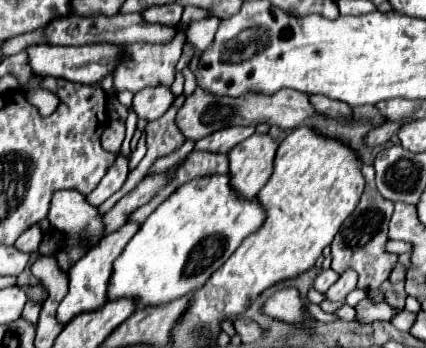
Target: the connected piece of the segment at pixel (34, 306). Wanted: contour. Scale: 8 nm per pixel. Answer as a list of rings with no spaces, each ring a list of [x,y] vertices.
[[[28,300],[28,304],[24,306],[24,312],[22,312],[22,316],[28,320],[28,322],[32,322],[34,326],[36,326],[36,322],[38,322],[38,314],[40,314],[40,308],[42,308],[42,302],[38,302],[38,300]]]

